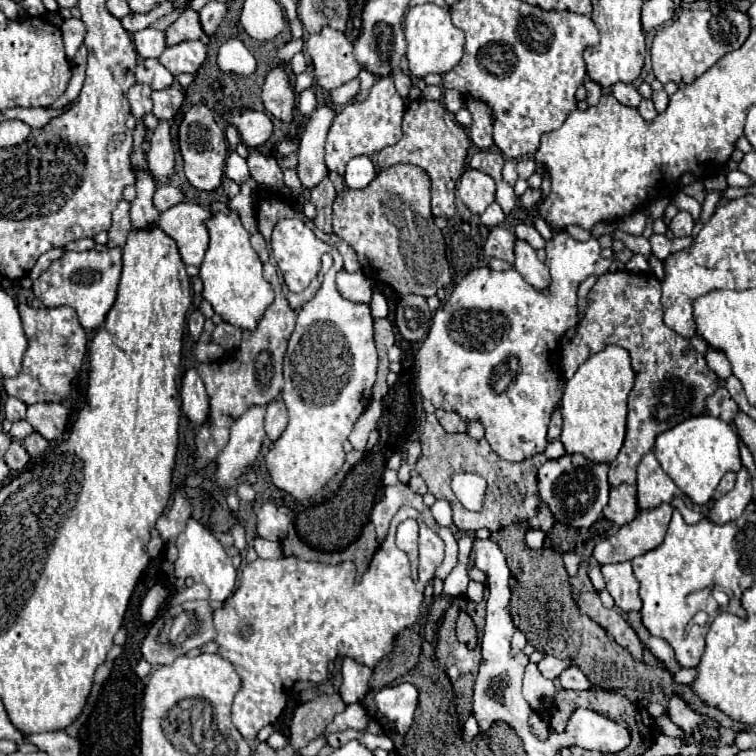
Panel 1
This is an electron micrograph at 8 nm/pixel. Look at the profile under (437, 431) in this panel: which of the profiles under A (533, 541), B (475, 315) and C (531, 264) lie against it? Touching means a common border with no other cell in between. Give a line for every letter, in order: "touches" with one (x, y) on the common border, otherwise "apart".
A: touches (537, 529)
B: touches (505, 459)
C: apart

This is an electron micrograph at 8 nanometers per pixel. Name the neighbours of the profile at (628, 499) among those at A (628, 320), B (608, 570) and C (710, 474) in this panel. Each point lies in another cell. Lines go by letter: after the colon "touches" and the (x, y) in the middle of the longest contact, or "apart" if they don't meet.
A: touches (623, 483)
B: apart
C: apart

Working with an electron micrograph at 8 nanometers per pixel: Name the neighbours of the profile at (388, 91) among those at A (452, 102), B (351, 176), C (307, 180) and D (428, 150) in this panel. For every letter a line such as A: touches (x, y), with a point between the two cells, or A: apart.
A: apart
B: touches (354, 157)
C: touches (325, 142)
D: touches (401, 133)

